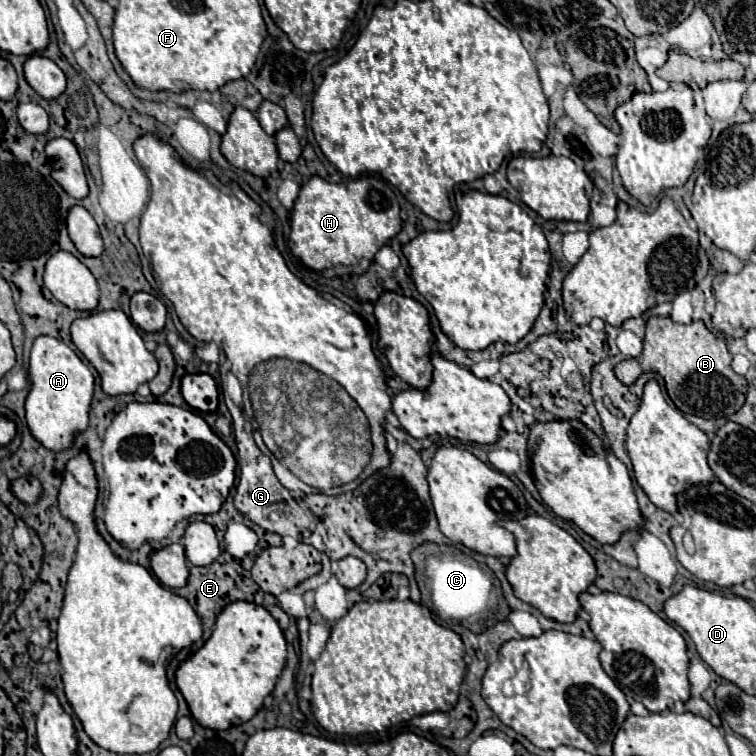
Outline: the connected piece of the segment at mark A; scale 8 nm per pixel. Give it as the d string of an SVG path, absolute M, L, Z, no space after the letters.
M38 336L30 352L30 392L26 398L26 422L32 436L48 450L60 452L70 446L76 432L88 426L94 376L78 354L52 336Z

